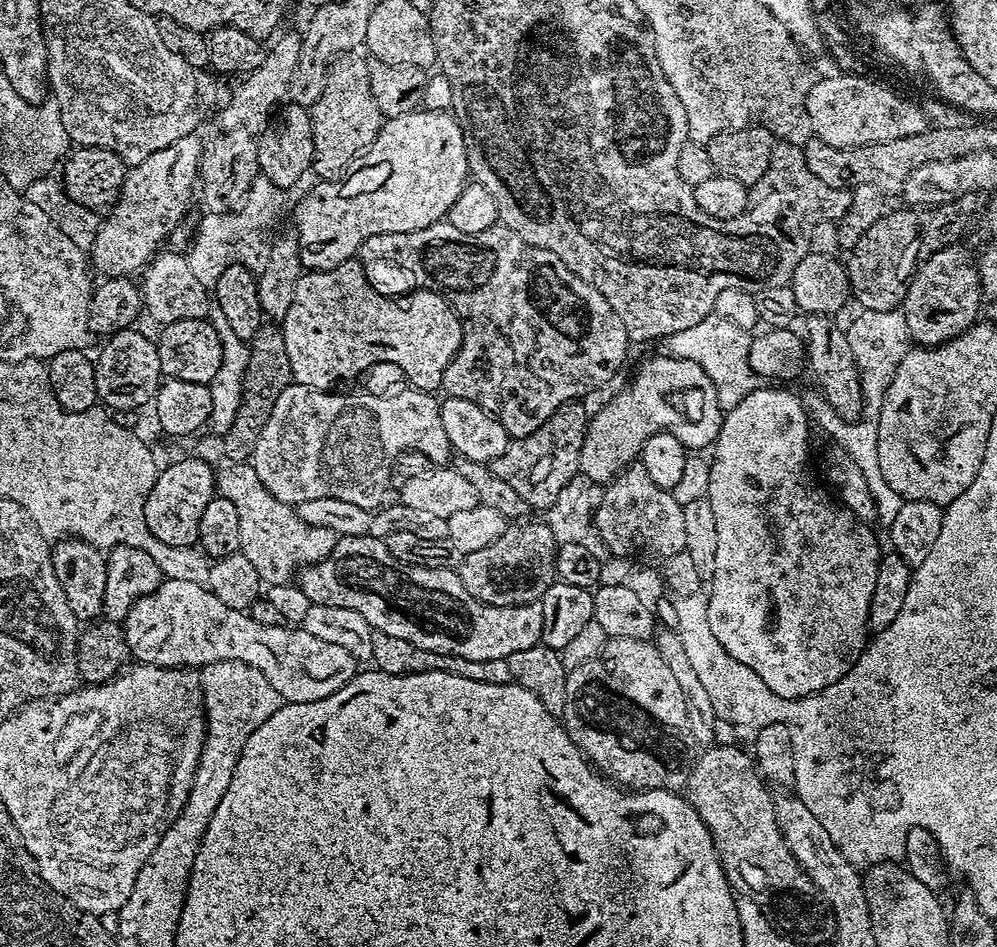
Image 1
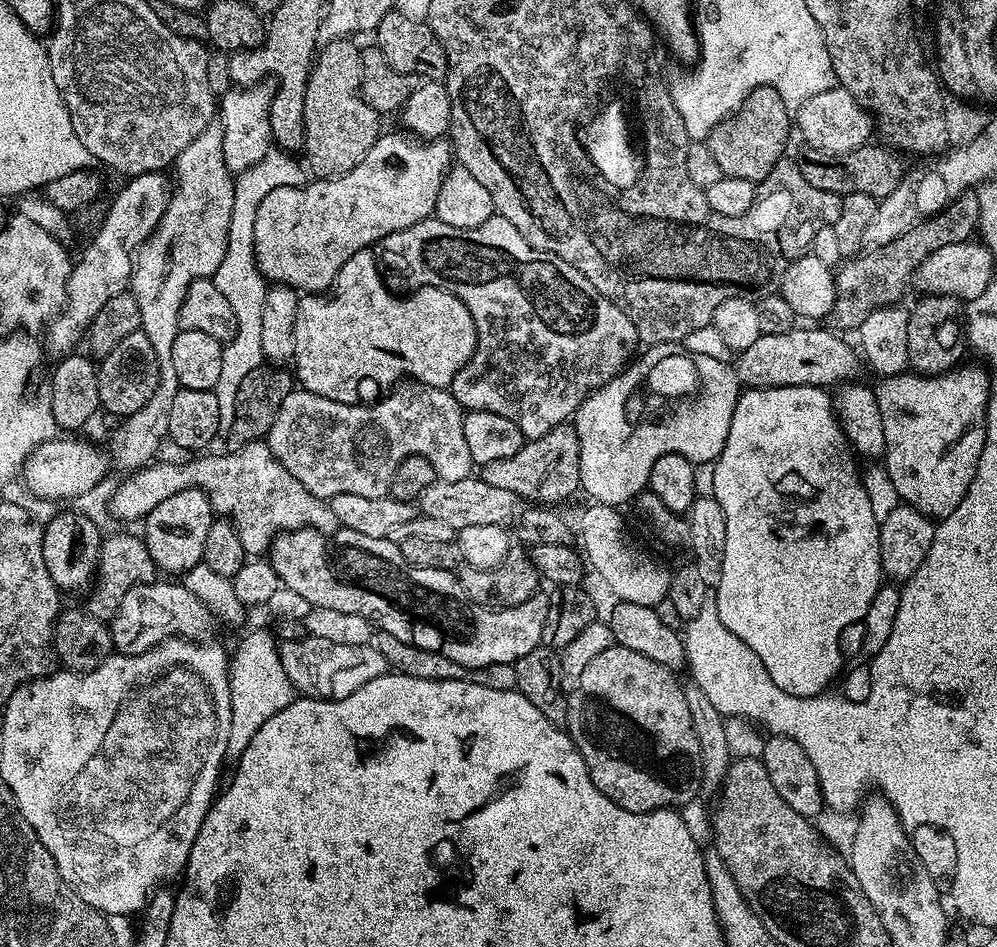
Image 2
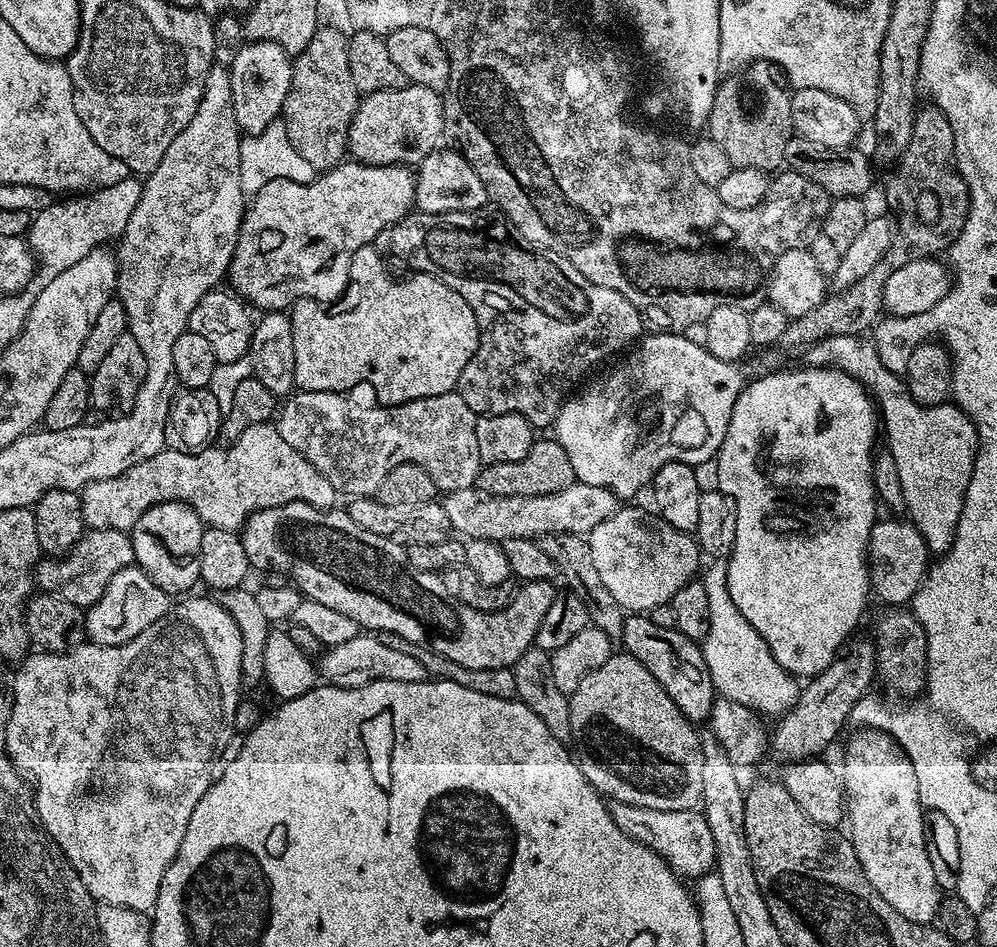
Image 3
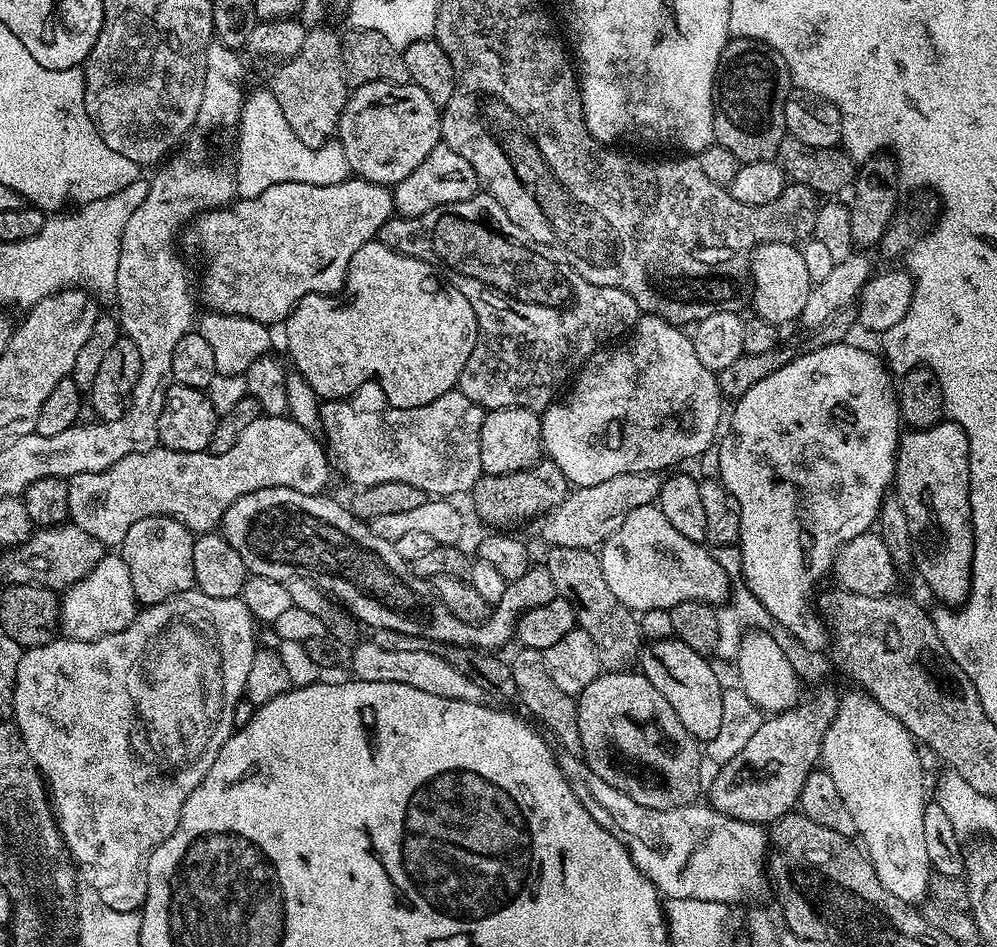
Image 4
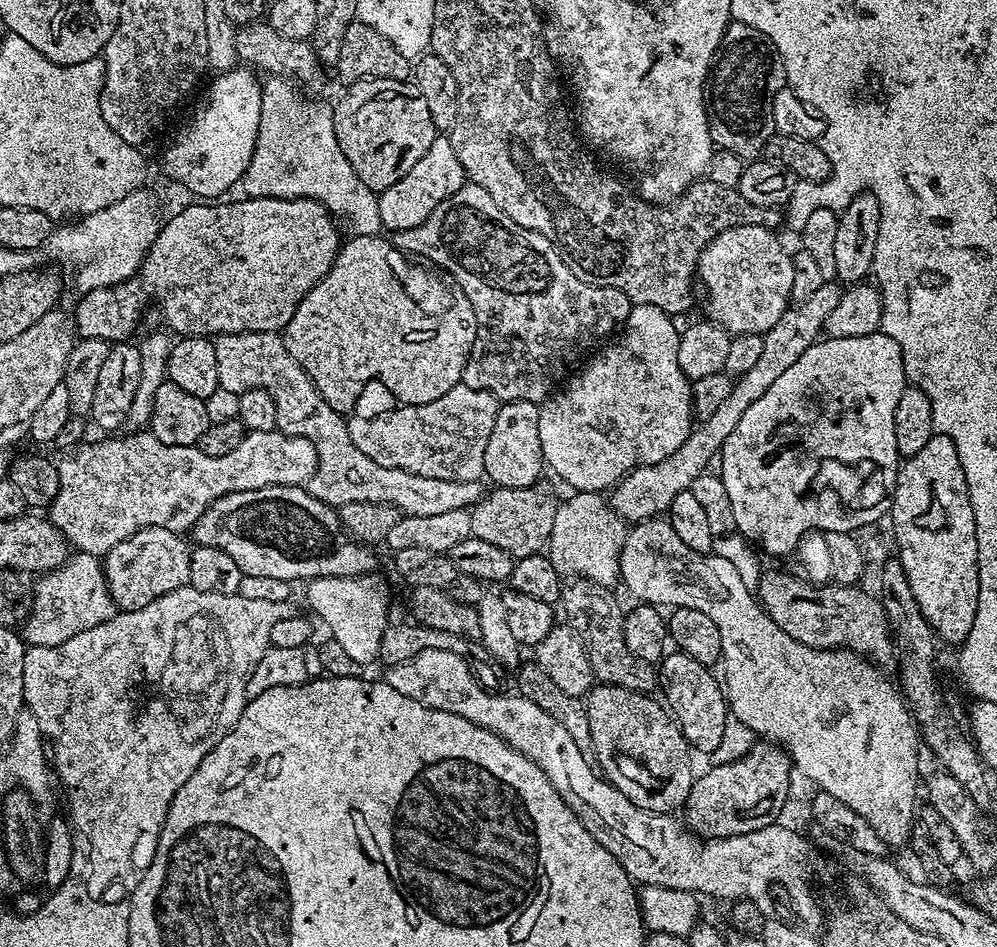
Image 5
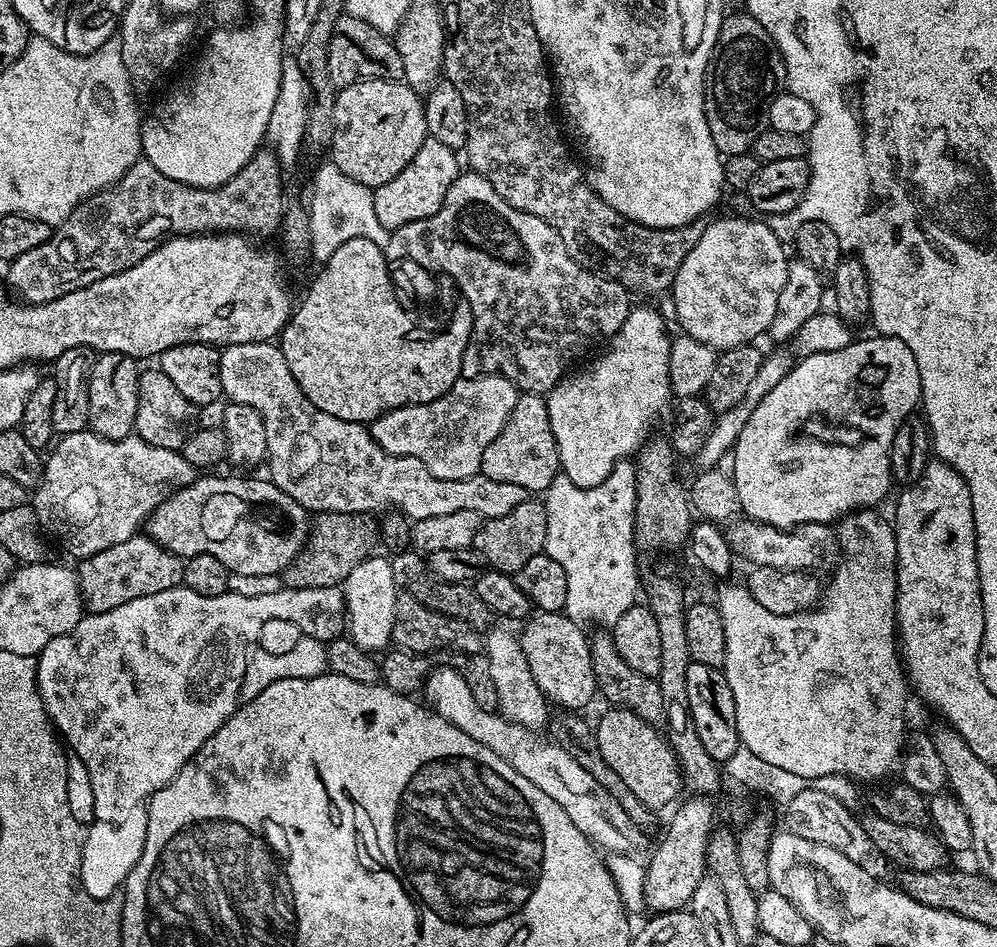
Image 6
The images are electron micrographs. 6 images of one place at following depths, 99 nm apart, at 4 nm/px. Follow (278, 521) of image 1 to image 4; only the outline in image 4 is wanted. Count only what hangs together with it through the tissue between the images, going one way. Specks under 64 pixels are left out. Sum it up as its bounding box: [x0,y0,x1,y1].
[67,414,330,546]

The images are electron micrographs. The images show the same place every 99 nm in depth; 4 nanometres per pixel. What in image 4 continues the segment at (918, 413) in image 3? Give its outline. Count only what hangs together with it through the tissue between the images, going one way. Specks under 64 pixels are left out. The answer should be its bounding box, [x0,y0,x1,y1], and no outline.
[894,419,974,606]

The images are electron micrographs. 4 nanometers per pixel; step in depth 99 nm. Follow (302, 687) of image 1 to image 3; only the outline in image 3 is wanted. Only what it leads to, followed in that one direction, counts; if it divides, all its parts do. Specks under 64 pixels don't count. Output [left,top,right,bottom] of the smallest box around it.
[82,567,430,688]

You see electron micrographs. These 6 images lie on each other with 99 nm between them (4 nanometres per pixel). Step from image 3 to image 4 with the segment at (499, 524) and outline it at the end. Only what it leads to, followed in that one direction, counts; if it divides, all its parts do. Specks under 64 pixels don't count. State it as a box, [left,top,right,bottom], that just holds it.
[535,472,661,549]

